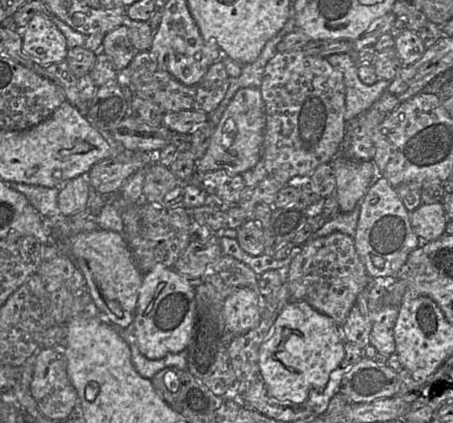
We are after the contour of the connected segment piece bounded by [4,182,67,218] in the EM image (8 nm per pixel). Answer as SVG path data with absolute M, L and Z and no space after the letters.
M4 182L9 188L23 194L34 209L43 217L51 218L60 214L58 195L67 182L60 183L56 188L28 185L17 182Z

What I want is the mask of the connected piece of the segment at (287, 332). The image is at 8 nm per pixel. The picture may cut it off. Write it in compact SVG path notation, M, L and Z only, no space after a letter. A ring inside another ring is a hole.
M291 301L277 317L270 336L259 349L259 377L267 393L282 402L305 403L311 390L322 393L330 373L341 366L345 356L344 337L331 318L303 301Z

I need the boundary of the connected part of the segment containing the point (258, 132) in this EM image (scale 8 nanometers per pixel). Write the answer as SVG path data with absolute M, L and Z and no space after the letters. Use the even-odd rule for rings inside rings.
M240 88L226 107L206 153L196 160L195 173L205 174L214 170L225 170L229 174L240 174L252 169L261 161L266 125L265 105L261 89Z

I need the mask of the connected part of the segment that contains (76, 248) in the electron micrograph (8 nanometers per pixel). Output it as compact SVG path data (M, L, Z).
M97 229L70 239L70 259L83 274L92 302L108 321L127 328L134 320L143 274L138 270L125 238L117 232Z

